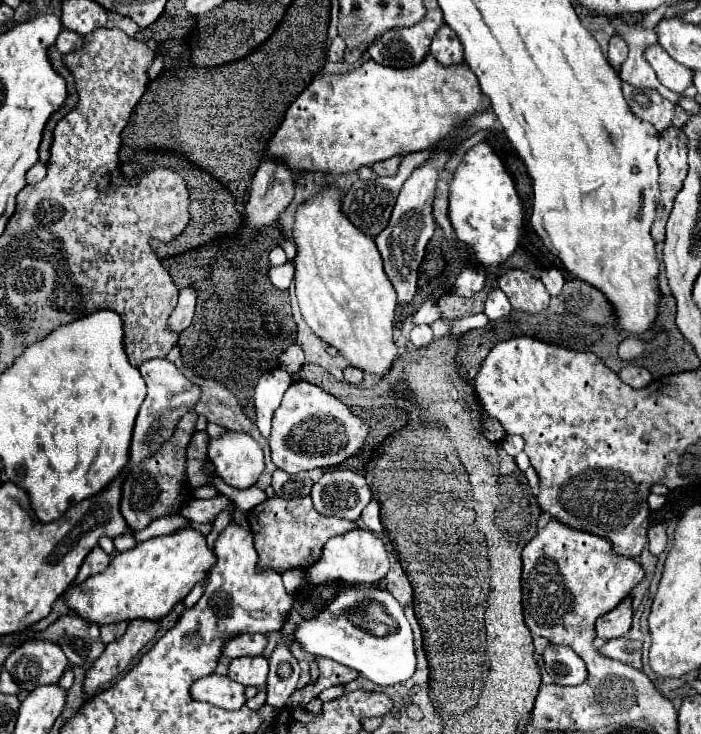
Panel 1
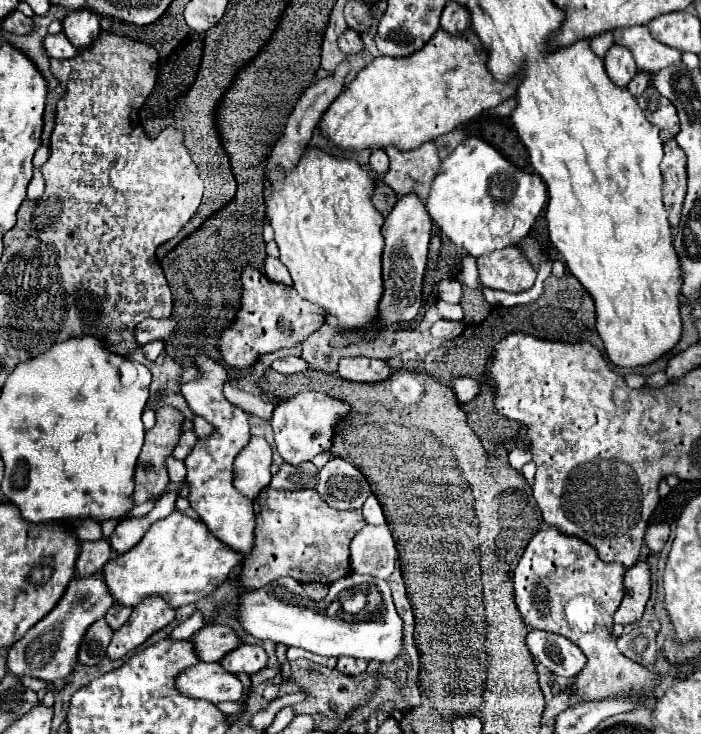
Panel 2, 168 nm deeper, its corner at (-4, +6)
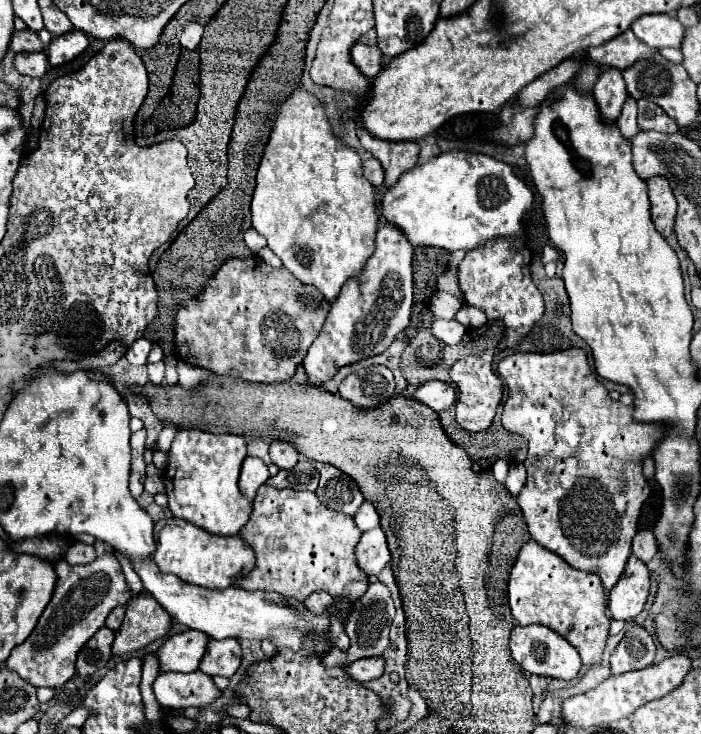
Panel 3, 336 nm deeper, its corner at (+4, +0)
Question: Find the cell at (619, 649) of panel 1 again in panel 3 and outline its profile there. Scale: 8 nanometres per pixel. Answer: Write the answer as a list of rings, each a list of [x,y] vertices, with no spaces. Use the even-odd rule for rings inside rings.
[[[634,625],[626,631],[620,645],[612,653],[610,671],[612,675],[622,675],[628,671],[644,669],[652,665],[654,655],[656,655],[656,645],[652,635],[644,627]]]

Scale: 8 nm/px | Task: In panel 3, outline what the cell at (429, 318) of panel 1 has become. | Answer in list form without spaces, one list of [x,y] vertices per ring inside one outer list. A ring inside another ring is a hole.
[[[464,305],[458,313],[456,313],[456,319],[464,325],[464,327],[482,327],[488,319],[486,315],[476,309],[476,307],[470,307],[470,305]]]

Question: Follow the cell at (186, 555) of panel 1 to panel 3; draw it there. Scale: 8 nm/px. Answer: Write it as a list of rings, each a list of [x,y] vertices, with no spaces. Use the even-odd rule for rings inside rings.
[[[162,519],[156,523],[154,533],[158,537],[154,561],[158,563],[160,571],[174,573],[192,585],[206,589],[226,589],[244,577],[244,573],[250,573],[256,563],[252,547],[244,545],[242,537],[216,537],[184,519]]]

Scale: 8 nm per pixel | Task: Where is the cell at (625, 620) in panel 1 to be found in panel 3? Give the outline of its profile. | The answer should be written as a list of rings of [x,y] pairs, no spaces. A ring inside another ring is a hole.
[[[630,555],[620,581],[614,585],[608,597],[608,609],[614,619],[632,621],[648,599],[650,573],[648,567],[634,555]]]

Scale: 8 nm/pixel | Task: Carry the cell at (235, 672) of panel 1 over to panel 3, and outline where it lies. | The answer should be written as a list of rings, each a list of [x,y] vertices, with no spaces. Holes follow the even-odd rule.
[[[228,637],[224,641],[208,639],[206,653],[200,661],[200,671],[210,677],[214,675],[232,677],[240,667],[240,659],[242,659],[240,643],[234,637]]]

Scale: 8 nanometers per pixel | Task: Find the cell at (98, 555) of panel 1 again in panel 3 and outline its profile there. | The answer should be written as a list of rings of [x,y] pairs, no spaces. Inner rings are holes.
[[[74,543],[68,551],[66,551],[66,557],[64,557],[70,565],[84,565],[84,563],[92,563],[96,559],[96,551],[92,545],[86,545],[86,543]]]

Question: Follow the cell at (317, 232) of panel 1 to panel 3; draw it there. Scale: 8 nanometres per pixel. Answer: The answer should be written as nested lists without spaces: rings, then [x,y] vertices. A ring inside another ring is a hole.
[[[306,89],[292,91],[288,103],[280,107],[270,139],[256,173],[256,189],[252,195],[252,227],[266,237],[268,247],[282,259],[284,267],[302,283],[318,287],[328,301],[334,301],[342,285],[356,275],[370,253],[374,253],[374,237],[378,229],[376,189],[362,175],[360,155],[332,133],[324,105]]]

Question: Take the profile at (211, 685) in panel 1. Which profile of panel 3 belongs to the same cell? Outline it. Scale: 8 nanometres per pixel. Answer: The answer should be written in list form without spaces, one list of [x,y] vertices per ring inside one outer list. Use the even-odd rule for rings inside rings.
[[[200,671],[192,673],[158,673],[154,695],[164,709],[204,707],[222,695],[212,679]]]

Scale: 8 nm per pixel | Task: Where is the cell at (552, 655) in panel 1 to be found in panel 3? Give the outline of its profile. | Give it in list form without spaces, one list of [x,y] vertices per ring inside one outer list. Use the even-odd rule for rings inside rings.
[[[516,625],[510,635],[510,651],[512,651],[514,661],[524,671],[544,675],[544,677],[568,681],[568,679],[574,679],[582,667],[582,659],[580,659],[578,651],[564,637],[558,637],[556,631],[552,631],[550,627],[544,627],[544,625],[526,625],[526,627]]]

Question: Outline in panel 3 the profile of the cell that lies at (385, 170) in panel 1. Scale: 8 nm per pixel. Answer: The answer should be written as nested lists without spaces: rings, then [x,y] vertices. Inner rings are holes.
[[[372,157],[372,159],[366,159],[366,161],[364,161],[364,177],[366,177],[374,187],[382,187],[382,183],[384,183],[384,169],[382,169],[380,161],[376,161],[374,157]]]

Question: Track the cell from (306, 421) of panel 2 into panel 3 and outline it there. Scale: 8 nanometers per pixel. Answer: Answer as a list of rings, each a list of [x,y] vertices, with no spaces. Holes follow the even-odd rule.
[[[284,441],[270,443],[270,459],[280,469],[292,469],[296,465],[296,457],[298,457],[298,451],[292,445],[288,445]]]

